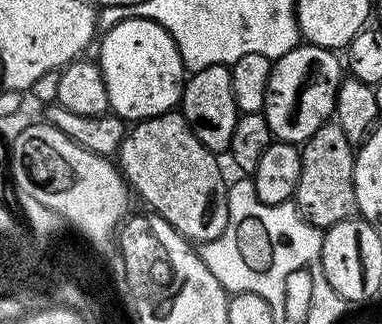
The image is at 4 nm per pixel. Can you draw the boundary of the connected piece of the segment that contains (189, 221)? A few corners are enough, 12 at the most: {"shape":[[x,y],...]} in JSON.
{"shape":[[172,110],[138,121],[117,167],[192,242],[229,222],[220,157]]}

